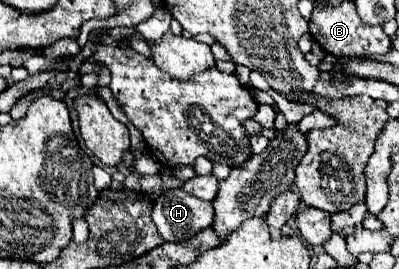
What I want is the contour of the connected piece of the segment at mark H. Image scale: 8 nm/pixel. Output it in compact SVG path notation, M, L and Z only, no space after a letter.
M166 189L154 201L152 219L162 239L176 243L210 227L214 219L214 207L210 201L196 199L188 191Z

